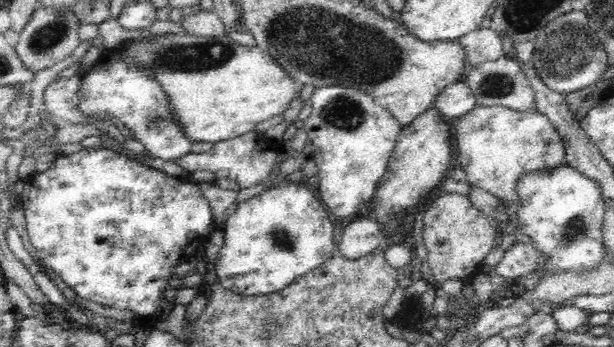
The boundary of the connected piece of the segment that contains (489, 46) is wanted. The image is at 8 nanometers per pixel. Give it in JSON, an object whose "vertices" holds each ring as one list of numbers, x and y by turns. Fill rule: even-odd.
{"vertices":[[493,27,480,28,461,36,460,43,468,51,468,68,485,60,498,60,504,56,504,44]]}

